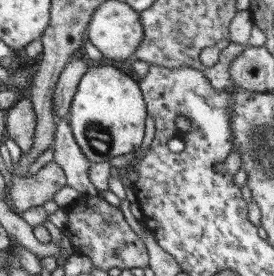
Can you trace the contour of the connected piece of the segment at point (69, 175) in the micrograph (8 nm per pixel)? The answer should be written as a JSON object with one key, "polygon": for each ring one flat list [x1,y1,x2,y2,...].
{"polygon":[[69,114,57,123,53,142,53,161,64,170,67,185,74,188,79,195,97,196,97,189,90,182,90,176,88,176,92,162,84,156,82,149,75,141,68,117]]}

